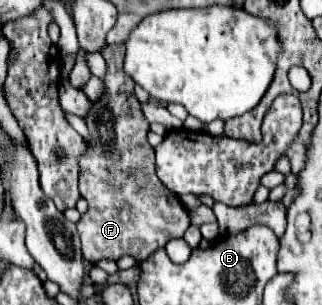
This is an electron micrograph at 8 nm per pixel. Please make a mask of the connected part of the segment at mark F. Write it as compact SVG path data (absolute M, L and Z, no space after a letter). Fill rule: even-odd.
M124 45L102 47L102 57L108 65L106 91L90 105L86 117L90 141L80 157L80 195L88 201L88 211L78 221L82 255L90 263L104 257L116 261L122 255L146 259L170 239L184 235L190 227L188 209L156 177L154 147L146 139L150 123L132 93L132 81L122 69Z

